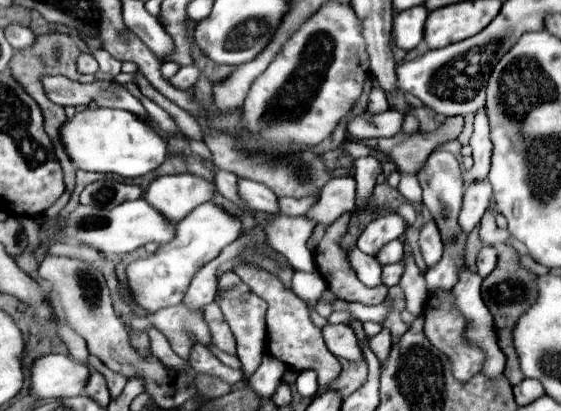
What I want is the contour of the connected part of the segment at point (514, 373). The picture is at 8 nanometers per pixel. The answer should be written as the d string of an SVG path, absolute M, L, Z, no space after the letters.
M501 245L499 247L499 263L497 263L497 269L483 279L483 285L481 285L481 295L483 295L483 301L487 305L487 309L491 311L493 319L495 319L495 329L497 329L497 339L499 339L499 347L501 351L505 353L507 357L507 381L511 385L517 385L521 379L523 379L523 373L519 369L519 359L517 359L517 353L513 349L513 337L511 337L511 331L513 331L513 325L515 325L515 319L525 313L525 309L537 299L537 287L535 287L535 275L525 271L523 267L519 267L517 263L517 253L513 251L511 245Z

